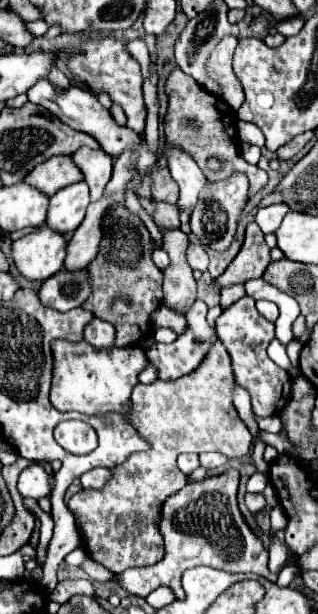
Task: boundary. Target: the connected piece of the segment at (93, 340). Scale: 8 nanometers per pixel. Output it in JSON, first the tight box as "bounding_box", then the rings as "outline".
{"bounding_box":[85,317,115,349],"outline":[[[93,317],[85,329],[85,341],[97,349],[115,347],[115,343],[113,343],[115,341],[115,329],[107,321]]]}

